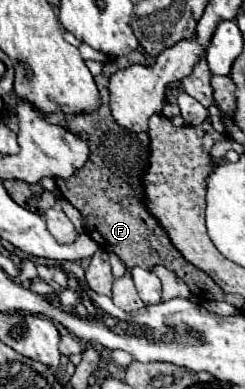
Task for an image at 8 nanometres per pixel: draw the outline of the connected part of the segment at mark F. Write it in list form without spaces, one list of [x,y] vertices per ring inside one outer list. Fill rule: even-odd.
[[[112,61],[106,63],[102,73],[96,75],[96,83],[100,87],[100,109],[92,113],[82,113],[82,115],[62,115],[50,113],[48,121],[54,125],[68,127],[72,133],[76,133],[80,139],[84,139],[90,145],[90,159],[82,169],[78,169],[68,181],[58,179],[56,185],[60,193],[82,213],[84,223],[88,233],[96,231],[100,237],[92,237],[104,251],[116,253],[126,267],[140,265],[144,269],[150,269],[152,265],[160,263],[174,271],[182,281],[190,287],[190,291],[200,299],[200,301],[226,301],[228,295],[198,267],[188,263],[170,243],[166,231],[158,225],[154,217],[148,215],[144,203],[142,203],[142,185],[140,185],[140,175],[148,167],[148,135],[146,133],[130,133],[120,129],[108,107],[108,81],[110,75],[118,69],[124,67],[126,63]]]

